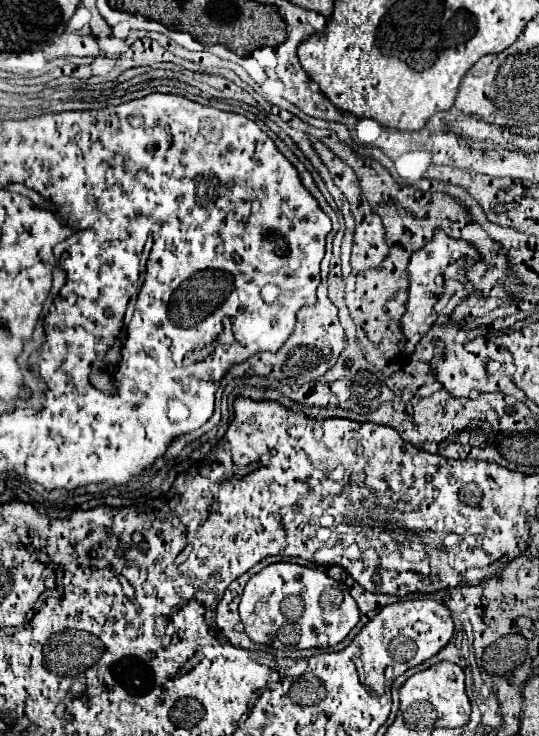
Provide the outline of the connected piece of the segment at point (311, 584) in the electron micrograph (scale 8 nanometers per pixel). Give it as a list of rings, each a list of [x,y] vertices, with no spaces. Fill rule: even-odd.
[[[278,562],[266,566],[248,580],[240,600],[240,618],[244,632],[256,644],[264,644],[274,650],[292,650],[324,648],[342,642],[358,624],[360,612],[346,586],[326,576],[326,572]]]

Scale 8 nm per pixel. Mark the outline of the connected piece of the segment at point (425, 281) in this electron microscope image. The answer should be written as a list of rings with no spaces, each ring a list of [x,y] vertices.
[[[442,228],[434,230],[432,240],[426,242],[424,248],[412,252],[410,262],[408,262],[408,274],[410,274],[410,286],[408,286],[408,300],[406,300],[406,312],[400,320],[400,332],[404,336],[404,346],[406,346],[406,356],[410,356],[420,342],[420,338],[434,326],[438,314],[434,306],[438,304],[440,298],[446,296],[446,278],[444,278],[444,268],[456,262],[462,256],[476,256],[480,254],[470,242],[466,240],[454,240],[450,238]]]

